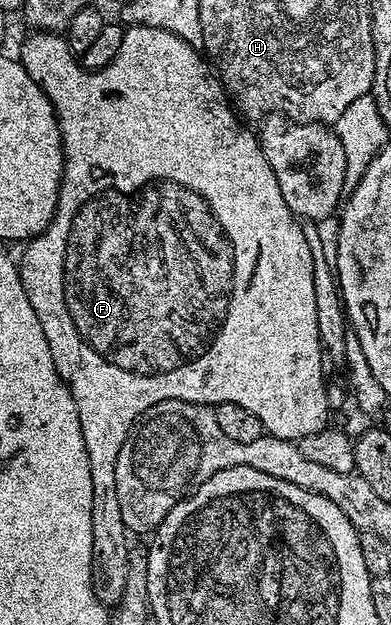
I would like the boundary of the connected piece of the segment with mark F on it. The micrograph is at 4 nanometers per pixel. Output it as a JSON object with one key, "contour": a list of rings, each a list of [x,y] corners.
{"contour":[[[132,25],[125,30],[122,49],[118,49],[118,57],[114,57],[114,61],[99,69],[85,69],[70,51],[67,38],[61,34],[37,31],[30,34],[29,39],[21,45],[18,58],[26,73],[30,73],[33,81],[46,93],[56,111],[64,146],[64,180],[60,183],[60,200],[50,225],[43,233],[23,244],[24,256],[19,256],[18,266],[26,297],[50,345],[56,372],[72,394],[78,412],[78,431],[86,456],[86,474],[94,489],[90,509],[90,533],[94,537],[92,584],[100,606],[112,609],[119,603],[122,589],[126,589],[130,546],[130,532],[122,521],[122,509],[118,506],[116,462],[120,446],[128,439],[128,432],[137,426],[138,420],[154,405],[171,399],[205,405],[242,405],[242,409],[250,409],[250,413],[262,421],[267,434],[293,441],[323,431],[329,422],[328,383],[324,379],[326,356],[320,345],[318,316],[314,310],[314,257],[310,257],[310,245],[306,245],[306,233],[301,220],[293,215],[290,205],[286,205],[282,197],[282,189],[278,189],[278,177],[274,177],[274,169],[270,169],[270,161],[266,161],[266,153],[262,153],[259,138],[253,132],[251,135],[236,120],[237,112],[228,92],[224,90],[224,84],[220,82],[209,60],[197,48],[166,29]]]}

